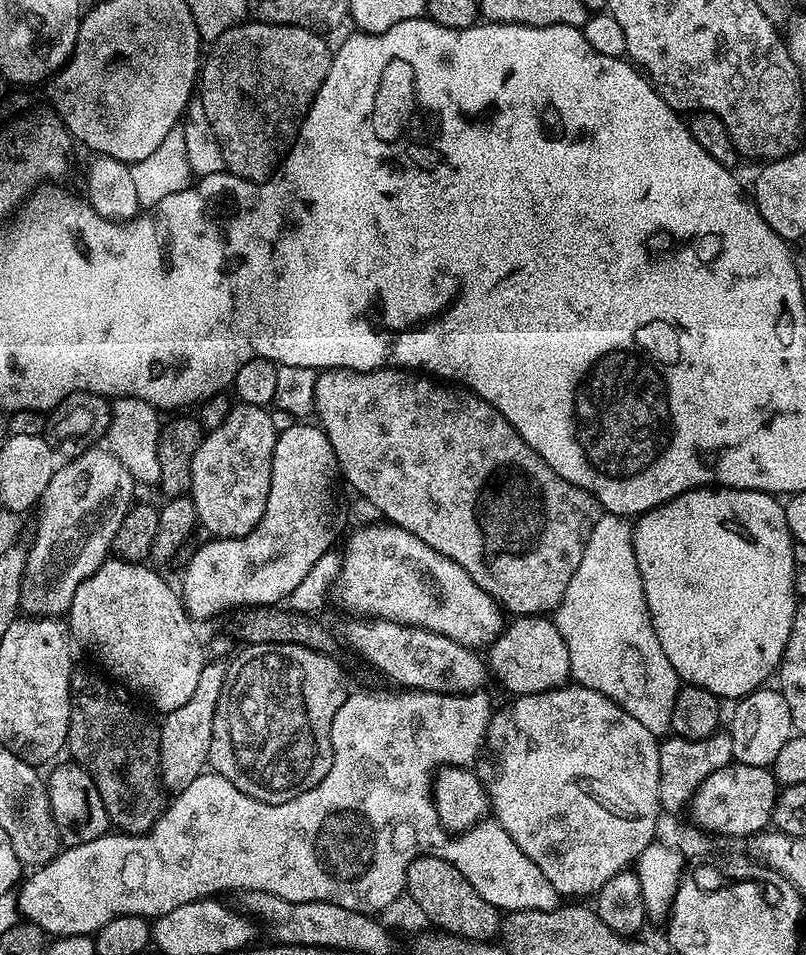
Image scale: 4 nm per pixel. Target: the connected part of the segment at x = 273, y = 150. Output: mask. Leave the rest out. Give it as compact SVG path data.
M241 22L234 25L230 30L226 30L217 40L211 41L209 48L212 49L210 49L209 52L207 49L206 55L199 65L198 103L202 110L205 111L206 121L209 123L209 130L211 130L213 138L218 144L218 148L221 150L224 167L231 175L242 178L243 180L249 180L252 184L260 184L264 180L271 178L272 173L279 168L280 161L288 155L289 148L296 143L296 136L300 133L302 122L308 117L308 111L314 102L314 98L318 94L318 90L322 90L322 86L326 82L326 74L330 74L333 49L331 47L328 48L328 44L324 40L327 39L325 39L321 33L311 32L298 26Z

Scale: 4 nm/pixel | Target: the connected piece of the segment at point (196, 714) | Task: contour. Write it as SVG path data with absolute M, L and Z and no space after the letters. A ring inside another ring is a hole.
M216 658L205 663L198 686L194 686L194 694L178 706L178 710L167 713L159 725L160 730L160 778L163 787L175 794L194 778L198 778L209 767L210 738L214 734L214 710L218 710L218 698L222 698L222 686L228 677L228 664Z

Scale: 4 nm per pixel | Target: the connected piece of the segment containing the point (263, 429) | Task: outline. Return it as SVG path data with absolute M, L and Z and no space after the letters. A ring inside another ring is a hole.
M237 403L231 407L222 425L201 439L194 462L191 463L190 497L195 504L199 525L204 526L207 535L215 539L236 539L249 533L261 520L269 497L274 446L278 436L272 415L265 407Z

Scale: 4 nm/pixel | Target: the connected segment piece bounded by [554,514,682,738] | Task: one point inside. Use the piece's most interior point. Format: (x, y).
(603, 618)

